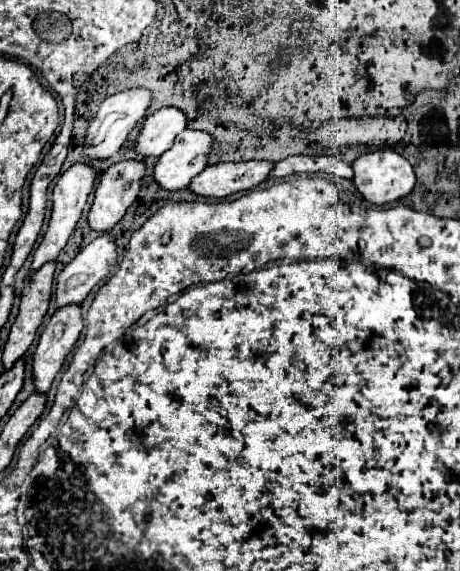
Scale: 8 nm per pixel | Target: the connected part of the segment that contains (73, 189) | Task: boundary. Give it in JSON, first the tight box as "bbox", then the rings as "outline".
{"bbox":[29,164,95,274],"outline":[[[75,164],[71,166],[67,172],[63,172],[53,188],[53,212],[51,212],[51,218],[49,218],[49,224],[47,224],[47,232],[43,236],[43,242],[39,244],[35,256],[33,256],[33,262],[31,262],[31,268],[29,268],[29,274],[35,274],[43,264],[47,262],[53,262],[57,260],[59,252],[65,248],[69,236],[73,234],[75,230],[75,224],[85,208],[85,202],[93,190],[93,182],[95,182],[95,170],[87,164]]]}

